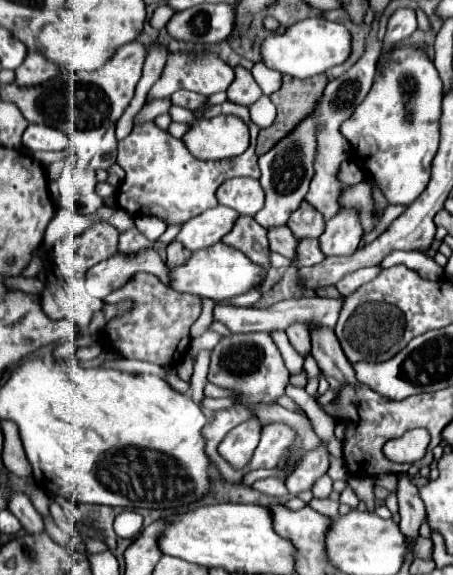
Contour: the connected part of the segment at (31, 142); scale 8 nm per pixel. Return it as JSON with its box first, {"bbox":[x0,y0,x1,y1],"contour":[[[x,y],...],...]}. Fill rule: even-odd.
{"bbox":[23,124,69,150],"contour":[[[29,124],[23,132],[23,146],[29,150],[65,150],[69,148],[69,138],[61,130],[43,124]]]}

